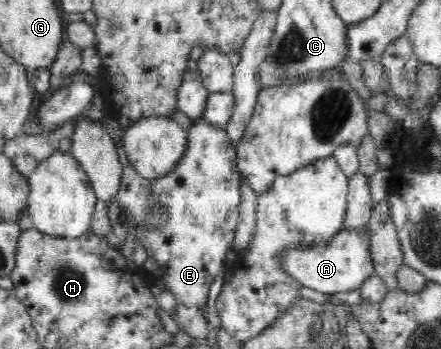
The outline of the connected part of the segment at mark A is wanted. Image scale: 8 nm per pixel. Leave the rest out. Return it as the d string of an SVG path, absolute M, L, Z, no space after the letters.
M365 226L351 231L342 229L323 245L287 248L278 255L278 263L300 285L326 294L353 291L360 288L370 275L375 274L374 263L371 261L370 235Z

